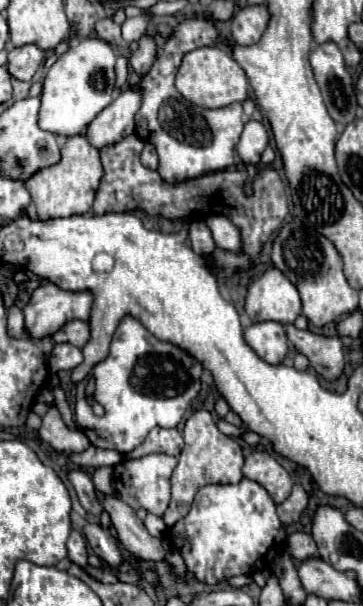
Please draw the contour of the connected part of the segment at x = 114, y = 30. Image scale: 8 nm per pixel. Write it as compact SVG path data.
M100 19L96 23L96 33L100 39L112 43L112 45L122 45L122 35L120 35L120 25L116 25L112 19Z

